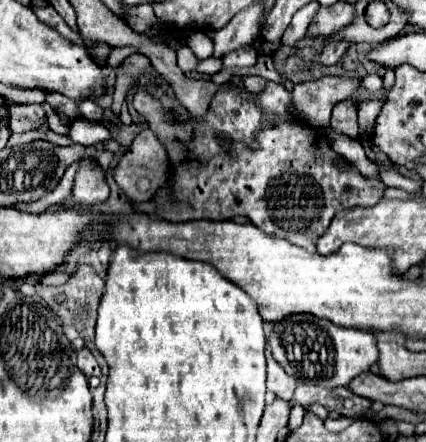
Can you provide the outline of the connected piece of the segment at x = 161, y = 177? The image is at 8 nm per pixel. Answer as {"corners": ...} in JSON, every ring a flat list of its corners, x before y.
{"corners":[[142,130,134,138,134,142,130,146,130,152,126,152,122,156,122,160,118,162,118,166,114,168,114,180,136,202,152,200,156,190,166,182,166,176,168,176,168,154,166,154,164,146,158,142,158,138,150,130]]}

